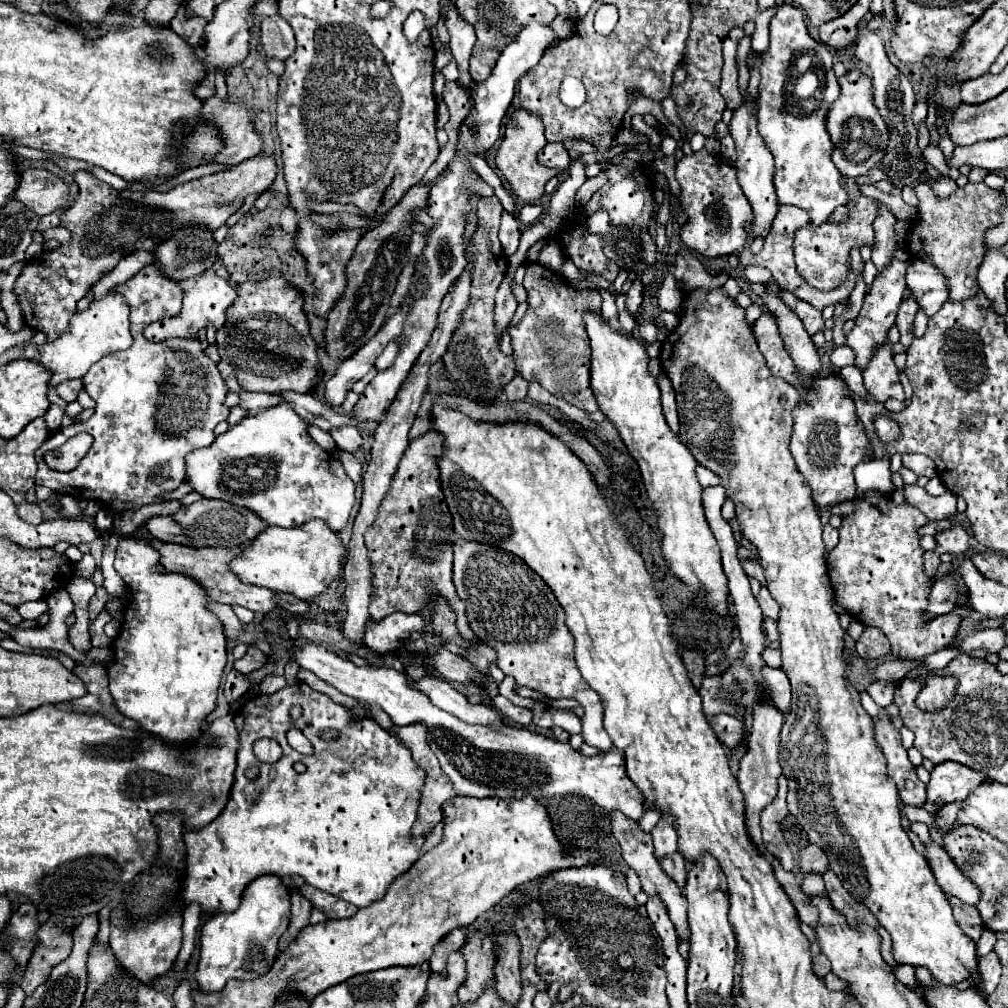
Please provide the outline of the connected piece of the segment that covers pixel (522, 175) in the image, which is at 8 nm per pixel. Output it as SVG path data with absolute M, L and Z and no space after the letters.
M519 108L511 114L509 122L505 124L505 134L503 134L503 142L497 150L497 168L501 170L501 174L505 176L505 180L511 186L513 196L517 196L519 202L525 204L535 204L543 192L545 192L545 184L549 178L553 178L557 174L557 170L541 166L537 162L537 152L547 144L545 134L543 134L543 122L539 122L539 118L535 118L535 114L527 114L527 110Z

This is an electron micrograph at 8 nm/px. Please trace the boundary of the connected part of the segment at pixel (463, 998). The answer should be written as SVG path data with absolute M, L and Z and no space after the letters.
M469 934L467 946L461 950L467 964L467 982L459 988L459 1002L475 1002L487 988L495 984L495 950L493 942L483 934Z

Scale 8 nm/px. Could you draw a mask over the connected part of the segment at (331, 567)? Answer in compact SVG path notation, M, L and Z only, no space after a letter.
M313 520L299 528L279 528L267 526L267 532L259 534L241 556L237 556L231 566L233 572L247 584L265 586L277 592L295 594L301 600L311 602L315 596L323 594L329 584L339 576L343 564L347 562L347 548L339 534L327 528L325 522Z

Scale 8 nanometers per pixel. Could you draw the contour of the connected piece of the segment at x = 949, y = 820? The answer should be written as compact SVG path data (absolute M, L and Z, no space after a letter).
M964 801L949 802L941 806L935 815L936 828L940 832L947 832L947 828L951 828L957 820L957 812L964 805Z

